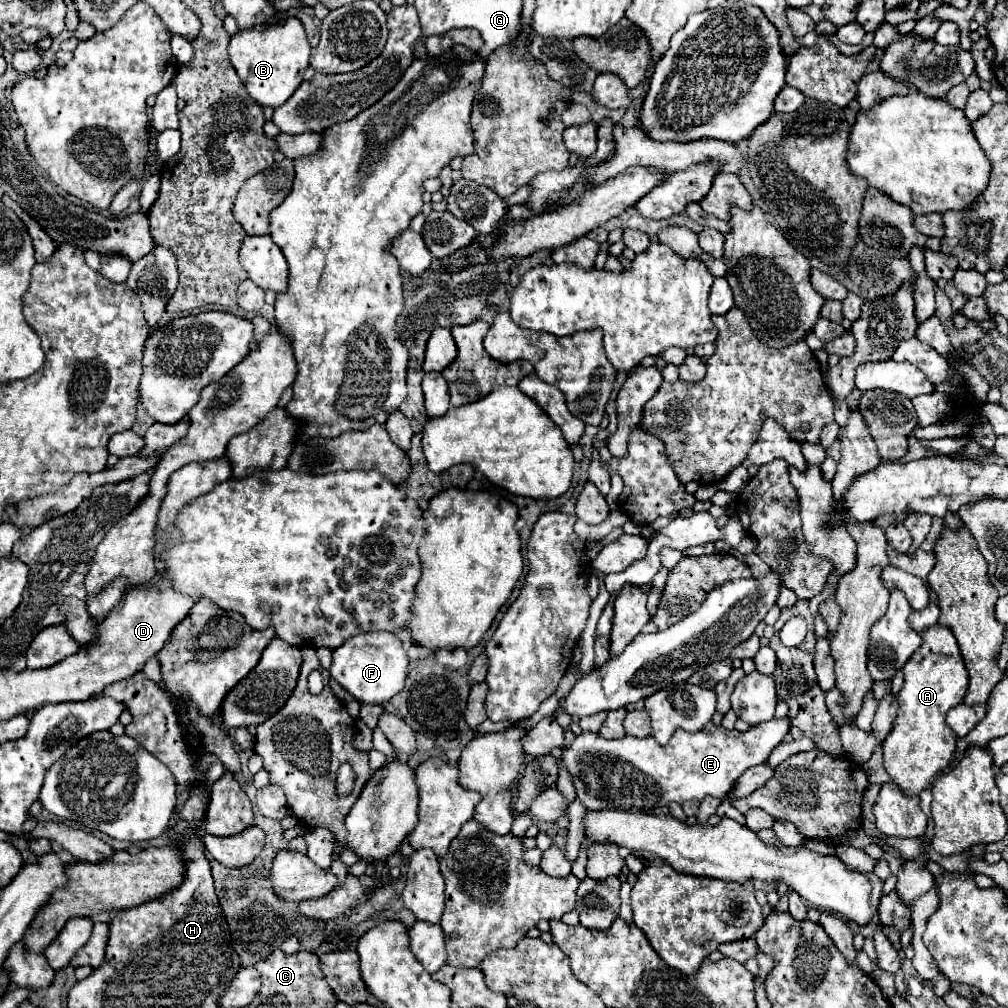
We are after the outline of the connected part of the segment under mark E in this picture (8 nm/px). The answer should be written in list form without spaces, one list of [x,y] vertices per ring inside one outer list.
[[[774,718],[764,724],[750,726],[748,732],[726,730],[710,722],[696,734],[676,730],[666,746],[660,746],[652,736],[606,740],[600,734],[582,732],[570,748],[562,748],[560,760],[572,776],[576,794],[586,810],[624,810],[648,814],[652,808],[668,806],[670,802],[702,802],[704,796],[728,800],[728,794],[744,770],[764,764],[770,752],[784,740],[788,730],[790,718]]]

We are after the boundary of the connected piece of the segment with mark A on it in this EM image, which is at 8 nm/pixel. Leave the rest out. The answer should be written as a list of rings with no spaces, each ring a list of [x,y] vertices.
[[[934,624],[922,632],[922,644],[904,664],[904,686],[898,694],[898,716],[888,738],[882,742],[884,768],[904,794],[918,796],[930,786],[930,780],[950,764],[956,734],[944,722],[946,712],[964,700],[968,688],[968,672],[950,628]]]

